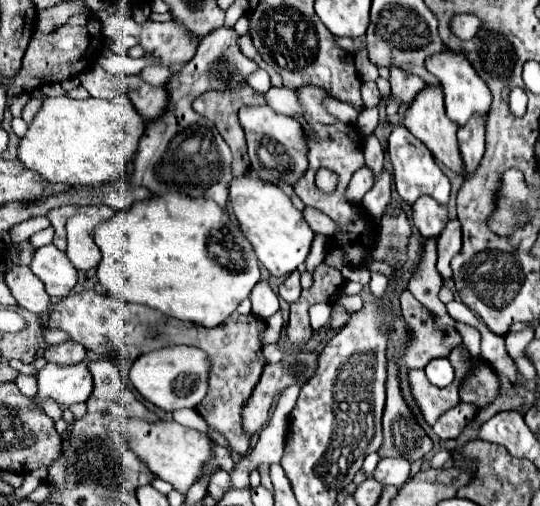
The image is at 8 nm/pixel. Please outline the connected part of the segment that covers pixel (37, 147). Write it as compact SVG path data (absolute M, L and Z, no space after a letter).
M117 95L113 99L85 99L77 101L71 97L47 97L43 107L39 109L37 117L27 129L27 135L19 141L19 159L25 163L27 169L37 171L43 179L51 183L65 183L65 185L95 185L107 181L119 181L125 175L127 163L137 153L139 139L145 131L145 119L137 113L131 99L125 95Z

